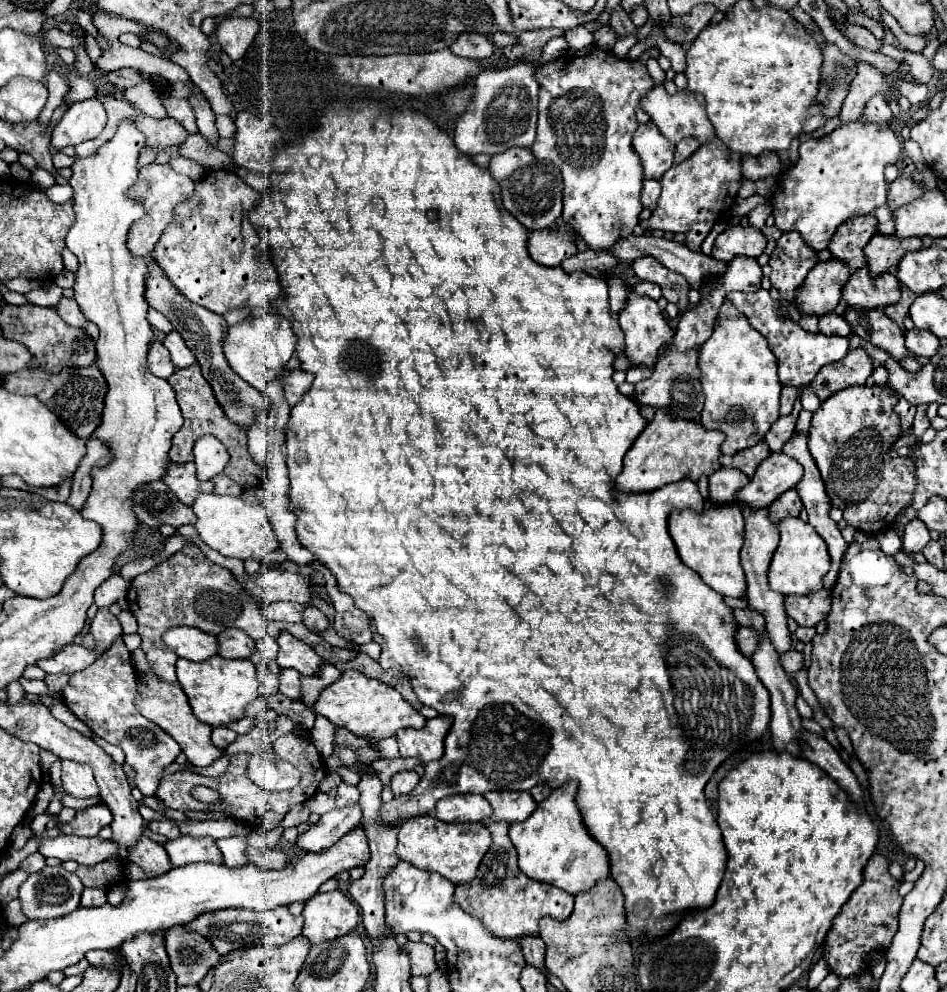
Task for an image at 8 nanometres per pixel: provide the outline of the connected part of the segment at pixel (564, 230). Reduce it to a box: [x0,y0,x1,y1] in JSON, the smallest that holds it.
[528,224,578,266]

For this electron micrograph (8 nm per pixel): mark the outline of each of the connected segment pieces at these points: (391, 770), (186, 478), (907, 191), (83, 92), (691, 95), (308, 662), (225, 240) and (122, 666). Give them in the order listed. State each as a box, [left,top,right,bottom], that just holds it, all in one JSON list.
[[376,758,418,786],[162,462,214,506],[888,158,924,210],[64,74,96,102],[640,84,714,144],[276,630,322,676],[150,170,282,314],[62,638,180,796]]

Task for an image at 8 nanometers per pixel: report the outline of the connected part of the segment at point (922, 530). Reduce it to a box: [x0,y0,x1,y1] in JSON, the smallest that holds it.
[904,520,930,554]

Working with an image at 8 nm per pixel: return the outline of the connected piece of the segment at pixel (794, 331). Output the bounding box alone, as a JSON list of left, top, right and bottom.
[726,288,848,386]

